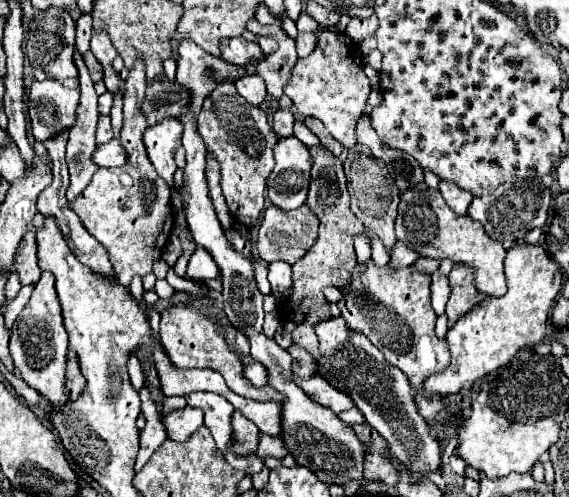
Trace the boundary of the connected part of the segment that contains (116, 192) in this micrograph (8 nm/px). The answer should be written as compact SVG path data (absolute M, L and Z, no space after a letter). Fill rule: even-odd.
M136 61L130 69L124 87L124 125L120 131L120 145L128 155L126 165L118 169L100 167L84 193L78 195L76 201L70 201L70 209L80 217L90 235L108 251L116 279L128 287L134 275L144 277L150 273L154 261L162 255L162 247L174 227L174 211L170 205L170 187L158 177L142 143L142 133L146 131L146 119L140 111L146 91L146 67L142 61Z

